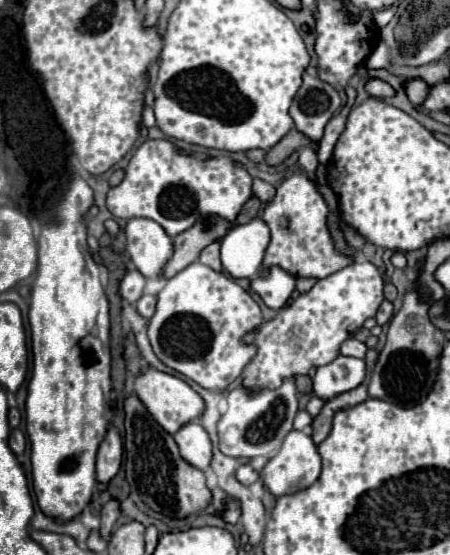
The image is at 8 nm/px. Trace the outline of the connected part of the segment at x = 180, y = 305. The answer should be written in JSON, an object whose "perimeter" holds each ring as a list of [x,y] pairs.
{"perimeter":[[[195,261],[171,277],[157,295],[157,311],[149,321],[149,341],[155,355],[167,367],[183,373],[205,389],[225,391],[241,375],[243,367],[253,359],[255,347],[241,343],[241,339],[247,331],[253,331],[257,325],[261,325],[261,321],[261,309],[245,289],[241,289],[225,273],[217,273],[211,267]]]}

